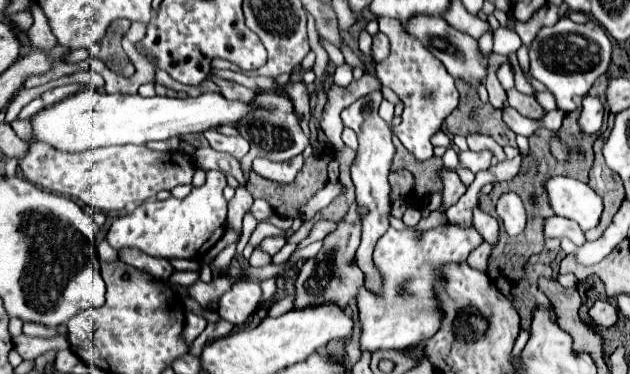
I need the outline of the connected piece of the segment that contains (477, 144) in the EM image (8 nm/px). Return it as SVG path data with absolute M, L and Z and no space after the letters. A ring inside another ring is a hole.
M478 133L469 135L466 140L471 151L480 152L482 150L490 150L499 162L506 159L503 148L489 136Z

